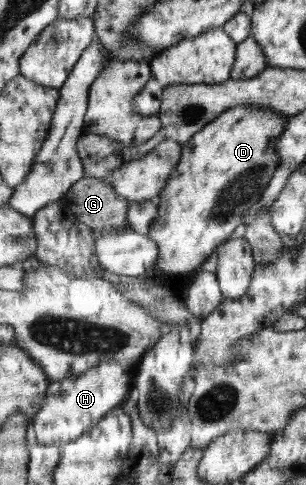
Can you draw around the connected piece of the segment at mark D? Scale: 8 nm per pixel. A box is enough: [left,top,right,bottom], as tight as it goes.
[147,104,286,286]

